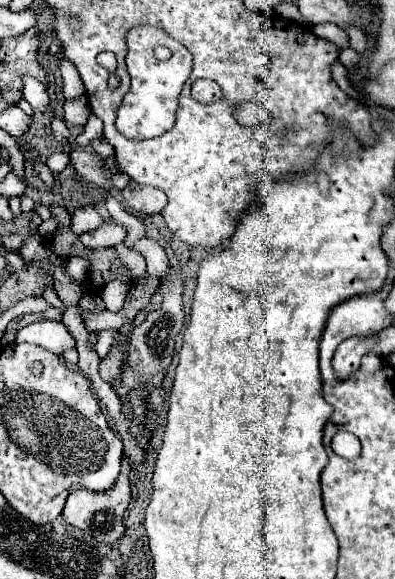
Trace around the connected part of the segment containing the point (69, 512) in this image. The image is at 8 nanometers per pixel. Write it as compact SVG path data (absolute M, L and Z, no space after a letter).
M126 458L122 460L122 472L120 472L120 478L116 480L114 488L110 488L108 492L88 492L88 490L74 490L66 504L64 504L64 510L62 510L62 516L64 516L64 522L78 528L78 530L92 530L92 536L102 542L102 544L114 544L122 532L124 532L124 512L126 512L126 506L130 502L130 464L126 462Z

